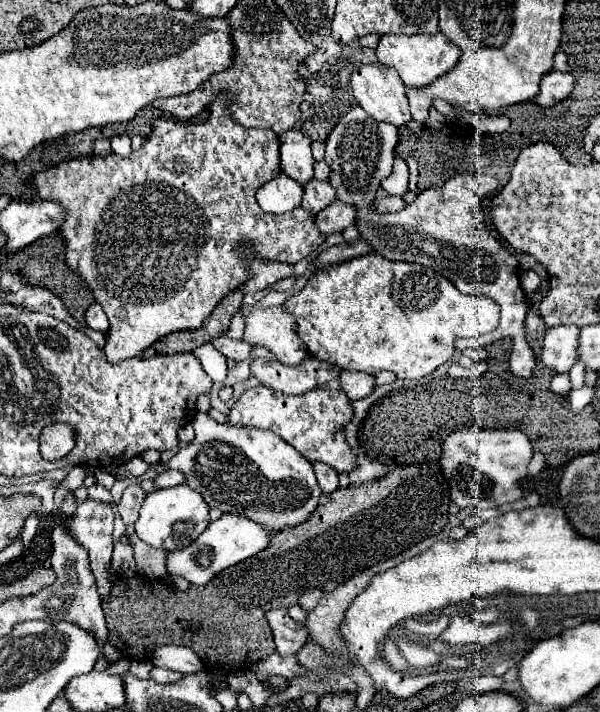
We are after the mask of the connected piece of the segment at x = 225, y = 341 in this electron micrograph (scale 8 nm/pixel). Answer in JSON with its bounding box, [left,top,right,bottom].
[211,335,251,361]

